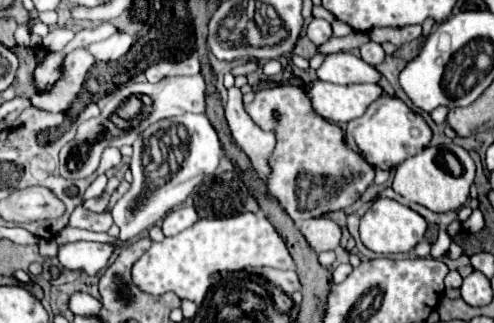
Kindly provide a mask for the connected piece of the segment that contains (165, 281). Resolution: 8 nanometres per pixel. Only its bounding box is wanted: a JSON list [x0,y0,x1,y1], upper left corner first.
[132,213,294,305]

